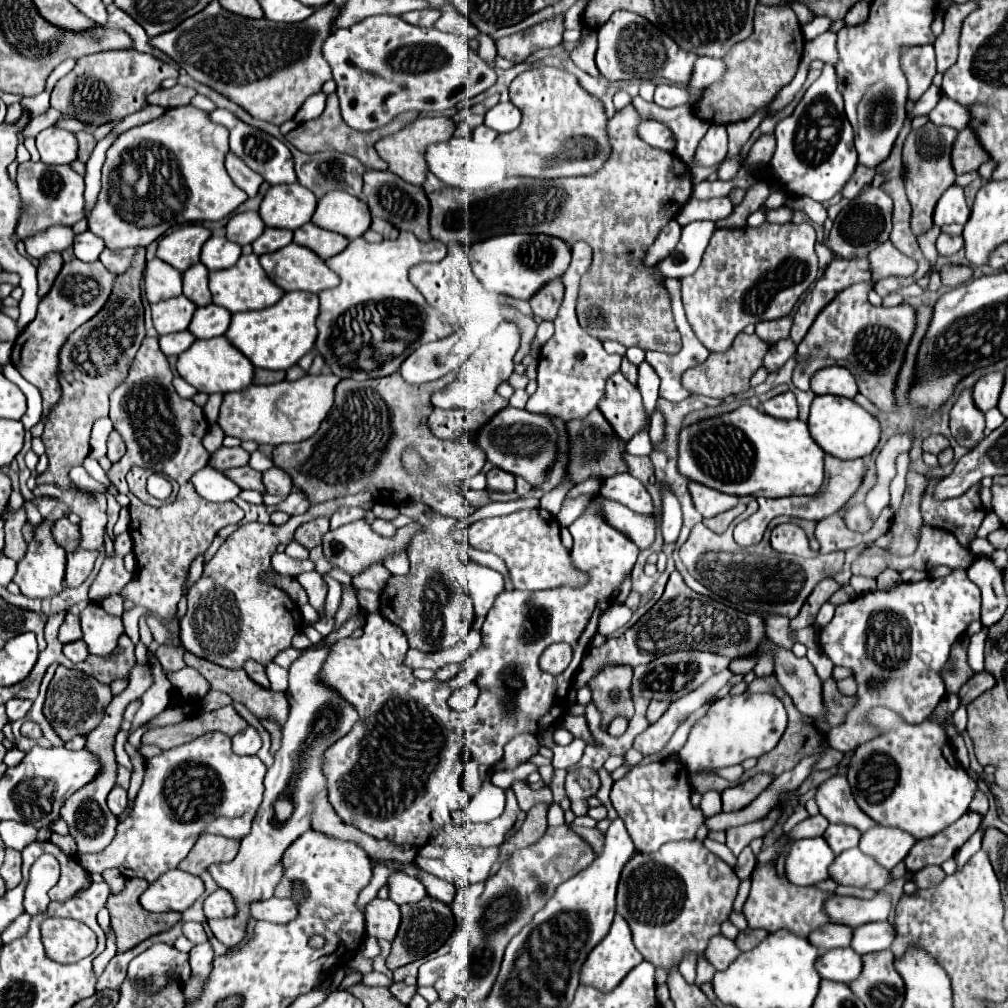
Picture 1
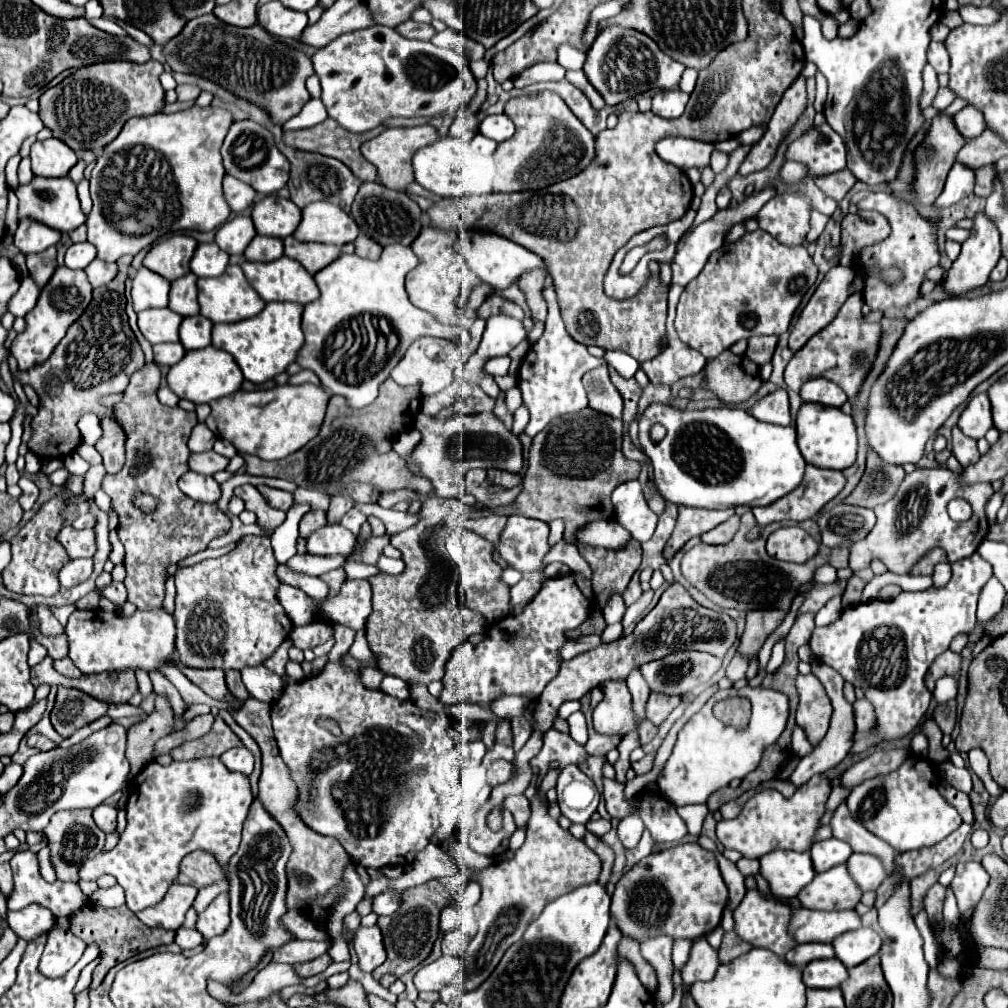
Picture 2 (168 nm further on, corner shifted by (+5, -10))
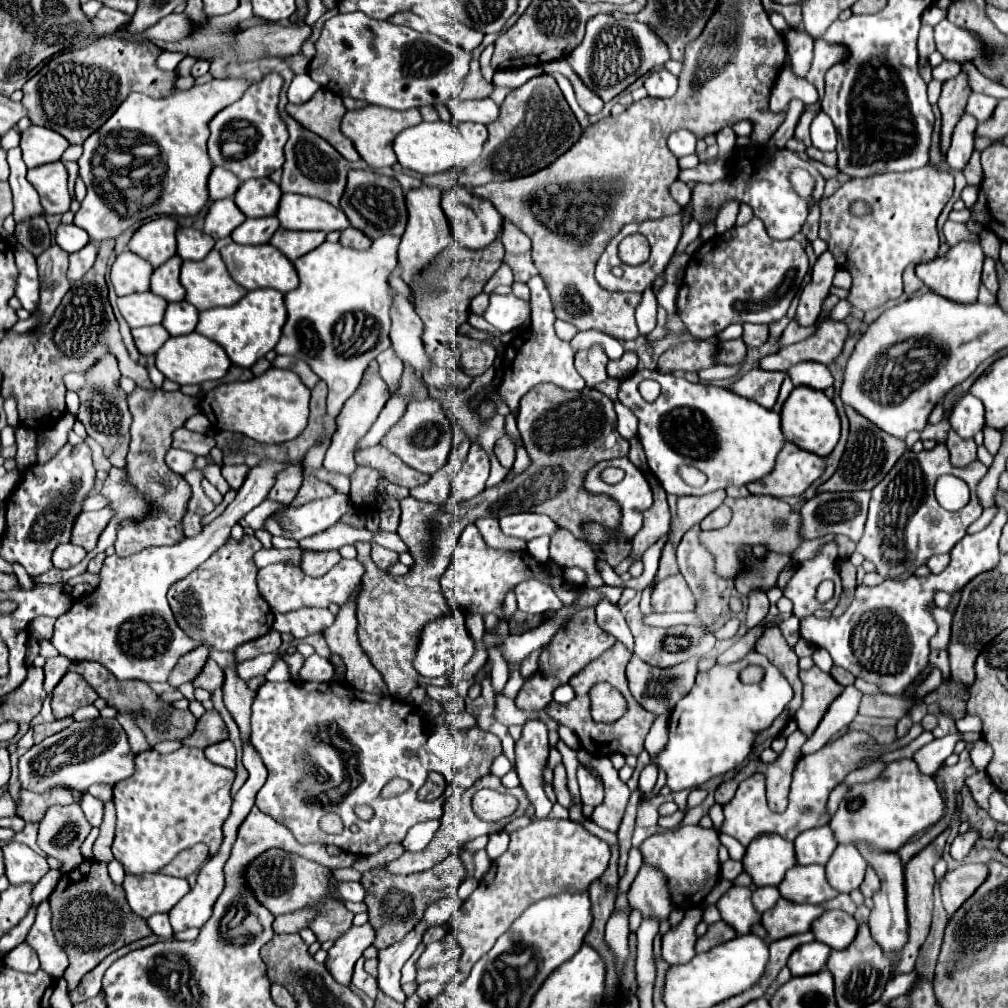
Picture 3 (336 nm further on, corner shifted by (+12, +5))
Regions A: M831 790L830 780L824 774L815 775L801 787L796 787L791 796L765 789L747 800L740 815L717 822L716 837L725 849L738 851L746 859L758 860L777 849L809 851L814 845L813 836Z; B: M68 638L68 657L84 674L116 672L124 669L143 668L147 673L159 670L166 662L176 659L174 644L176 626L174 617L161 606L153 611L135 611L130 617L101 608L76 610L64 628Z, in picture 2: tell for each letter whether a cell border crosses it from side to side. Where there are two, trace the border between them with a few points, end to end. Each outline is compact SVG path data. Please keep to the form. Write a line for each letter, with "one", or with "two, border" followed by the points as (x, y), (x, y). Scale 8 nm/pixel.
A: one
B: one

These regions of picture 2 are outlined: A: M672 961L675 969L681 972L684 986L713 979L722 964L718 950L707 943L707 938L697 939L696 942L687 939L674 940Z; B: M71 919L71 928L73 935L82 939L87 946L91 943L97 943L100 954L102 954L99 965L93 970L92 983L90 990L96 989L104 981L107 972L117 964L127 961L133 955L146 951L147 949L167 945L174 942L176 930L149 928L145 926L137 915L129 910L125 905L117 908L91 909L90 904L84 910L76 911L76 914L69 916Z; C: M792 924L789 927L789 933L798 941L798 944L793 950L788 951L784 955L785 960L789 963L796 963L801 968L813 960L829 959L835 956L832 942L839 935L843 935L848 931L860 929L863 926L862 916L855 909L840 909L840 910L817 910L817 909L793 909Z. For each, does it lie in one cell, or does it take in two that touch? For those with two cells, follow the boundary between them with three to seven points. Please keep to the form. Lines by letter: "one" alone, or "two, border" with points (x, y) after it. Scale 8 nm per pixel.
A: two, border (693, 942), (689, 951), (688, 961), (681, 971)
B: one
C: two, border (798, 944), (812, 941), (829, 942), (831, 944)

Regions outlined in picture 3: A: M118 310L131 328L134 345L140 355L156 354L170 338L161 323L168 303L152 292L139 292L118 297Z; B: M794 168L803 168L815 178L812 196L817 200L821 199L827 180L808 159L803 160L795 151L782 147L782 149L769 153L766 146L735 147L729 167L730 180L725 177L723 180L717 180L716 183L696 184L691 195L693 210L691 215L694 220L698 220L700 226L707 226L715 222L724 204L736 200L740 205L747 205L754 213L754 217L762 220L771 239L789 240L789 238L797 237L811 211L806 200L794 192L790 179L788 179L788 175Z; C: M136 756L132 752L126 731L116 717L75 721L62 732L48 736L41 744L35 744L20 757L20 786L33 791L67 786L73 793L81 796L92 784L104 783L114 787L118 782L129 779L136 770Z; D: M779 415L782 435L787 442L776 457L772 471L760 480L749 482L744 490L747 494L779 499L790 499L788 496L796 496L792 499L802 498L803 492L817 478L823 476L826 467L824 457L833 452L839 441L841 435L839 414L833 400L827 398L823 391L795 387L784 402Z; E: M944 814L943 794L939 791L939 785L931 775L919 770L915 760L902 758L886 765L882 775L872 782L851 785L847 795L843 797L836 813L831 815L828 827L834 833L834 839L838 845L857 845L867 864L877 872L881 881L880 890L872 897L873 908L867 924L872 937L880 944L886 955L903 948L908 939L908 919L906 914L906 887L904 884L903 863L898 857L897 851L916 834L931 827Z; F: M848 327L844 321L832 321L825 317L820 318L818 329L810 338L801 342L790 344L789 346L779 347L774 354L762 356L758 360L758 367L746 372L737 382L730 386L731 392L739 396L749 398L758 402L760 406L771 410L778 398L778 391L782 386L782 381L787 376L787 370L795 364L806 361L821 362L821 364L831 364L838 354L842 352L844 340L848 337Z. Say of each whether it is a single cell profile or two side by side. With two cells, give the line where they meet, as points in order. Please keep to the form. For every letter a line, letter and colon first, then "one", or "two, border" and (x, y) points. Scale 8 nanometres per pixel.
A: two, border (160, 325), (143, 325), (131, 329)
B: one
C: one
D: two, border (787, 441), (792, 441), (804, 450), (812, 451), (823, 457)
E: two, border (856, 844), (864, 842), (873, 850), (894, 851), (896, 853)
F: two, border (757, 367), (772, 370), (786, 371)

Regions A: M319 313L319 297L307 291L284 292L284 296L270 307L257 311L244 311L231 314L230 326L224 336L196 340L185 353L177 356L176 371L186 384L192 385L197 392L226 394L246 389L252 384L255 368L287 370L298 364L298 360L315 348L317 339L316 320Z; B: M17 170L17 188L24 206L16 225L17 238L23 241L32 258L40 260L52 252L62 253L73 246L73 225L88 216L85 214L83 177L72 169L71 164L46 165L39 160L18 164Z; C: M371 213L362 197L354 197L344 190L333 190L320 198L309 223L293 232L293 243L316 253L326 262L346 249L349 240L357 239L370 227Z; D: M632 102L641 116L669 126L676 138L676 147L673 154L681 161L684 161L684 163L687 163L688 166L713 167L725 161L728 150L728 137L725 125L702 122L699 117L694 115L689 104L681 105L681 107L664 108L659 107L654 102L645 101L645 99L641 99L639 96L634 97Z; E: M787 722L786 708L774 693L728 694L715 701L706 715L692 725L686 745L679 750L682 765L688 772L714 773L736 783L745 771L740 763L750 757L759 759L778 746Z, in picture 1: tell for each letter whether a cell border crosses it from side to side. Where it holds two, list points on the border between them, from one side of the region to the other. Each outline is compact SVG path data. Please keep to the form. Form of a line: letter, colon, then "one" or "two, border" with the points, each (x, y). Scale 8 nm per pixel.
A: two, border (224, 335), (250, 361), (254, 368)
B: two, border (71, 227), (64, 224), (52, 224), (48, 228), (28, 235), (24, 241)
C: two, border (310, 222), (327, 230), (339, 232), (348, 240)
D: two, border (710, 124), (697, 142), (692, 156), (694, 164)
E: two, border (740, 765), (731, 764), (712, 772)

